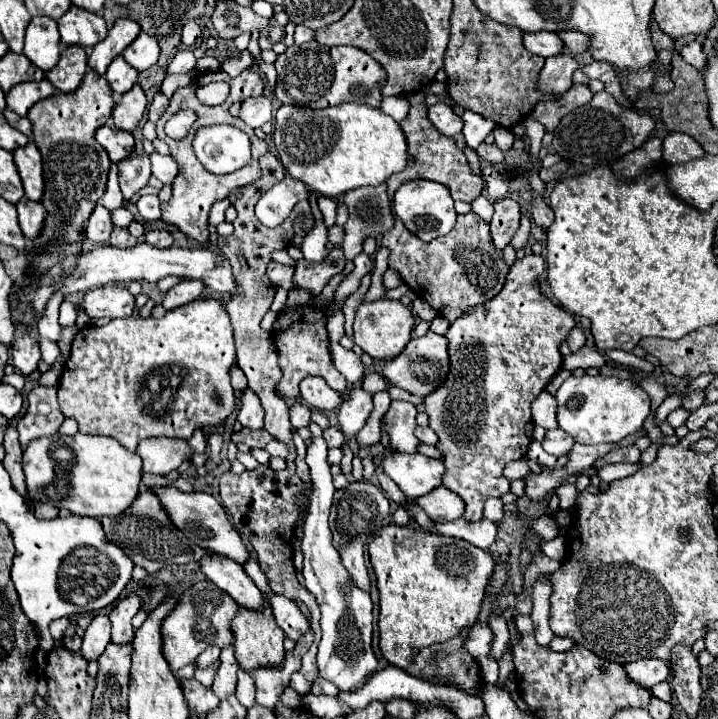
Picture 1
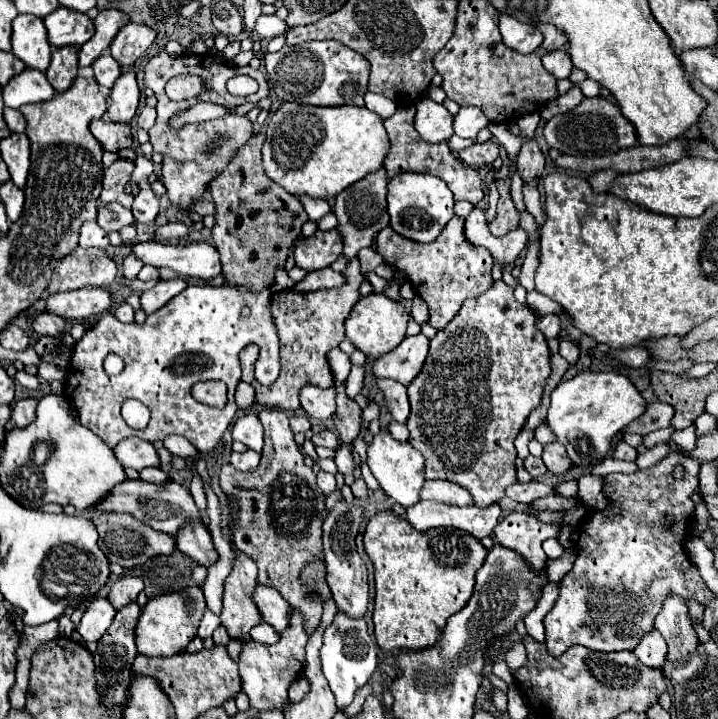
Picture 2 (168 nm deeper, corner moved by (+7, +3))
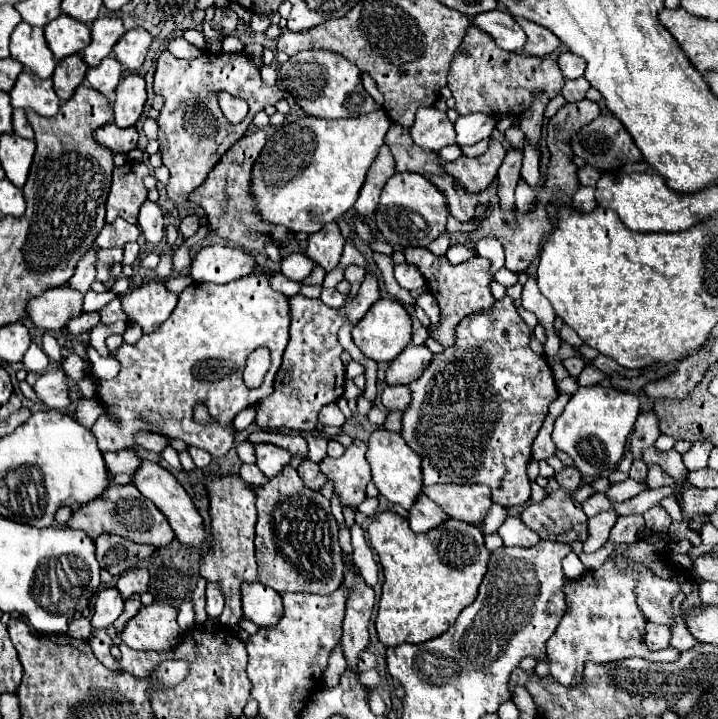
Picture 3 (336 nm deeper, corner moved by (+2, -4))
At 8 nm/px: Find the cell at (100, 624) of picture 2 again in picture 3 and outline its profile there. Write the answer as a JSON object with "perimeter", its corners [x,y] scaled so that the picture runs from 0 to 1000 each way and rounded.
{"perimeter":[[[160,818],[141,821],[132,834],[132,854],[127,860],[127,873],[132,879],[146,876],[166,860],[169,851],[171,851],[171,834],[166,832],[166,823]]]}

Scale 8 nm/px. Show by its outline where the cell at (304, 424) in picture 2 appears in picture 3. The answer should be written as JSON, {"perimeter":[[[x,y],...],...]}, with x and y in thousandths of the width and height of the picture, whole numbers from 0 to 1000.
{"perimeter":[[[433,604],[425,609],[430,618],[430,640],[436,643],[447,643],[455,634],[455,609]]]}

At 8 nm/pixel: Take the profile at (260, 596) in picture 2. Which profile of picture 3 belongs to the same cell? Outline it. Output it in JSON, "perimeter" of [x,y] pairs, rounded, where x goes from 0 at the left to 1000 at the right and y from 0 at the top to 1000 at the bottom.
{"perimeter":[[[350,809],[336,815],[336,832],[344,862],[361,873],[380,873],[389,868],[394,857],[394,837],[383,821],[364,815],[364,809]]]}

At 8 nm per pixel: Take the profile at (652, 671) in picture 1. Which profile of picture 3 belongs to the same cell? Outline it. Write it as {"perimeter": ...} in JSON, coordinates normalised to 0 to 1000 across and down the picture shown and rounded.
{"perimeter":[[[901,865],[898,896],[901,896],[904,904],[915,907],[915,904],[923,904],[923,901],[932,901],[932,890],[935,890],[935,876],[929,871]]]}

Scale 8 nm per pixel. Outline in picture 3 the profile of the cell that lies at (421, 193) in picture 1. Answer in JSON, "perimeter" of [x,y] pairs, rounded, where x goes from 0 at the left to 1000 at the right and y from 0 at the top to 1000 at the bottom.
{"perimeter":[[[556,242],[545,245],[531,267],[528,292],[522,298],[522,312],[533,323],[536,334],[550,345],[567,342],[597,342],[623,314],[625,289],[620,270],[584,242]]]}

